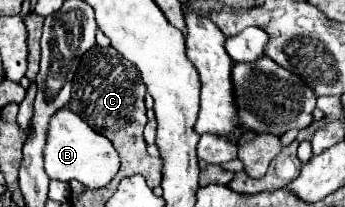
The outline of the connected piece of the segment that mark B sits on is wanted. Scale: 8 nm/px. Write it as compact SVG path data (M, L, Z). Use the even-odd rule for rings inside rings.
M67 108L59 110L53 116L47 134L47 148L43 154L45 154L45 172L49 178L63 182L79 180L87 188L103 188L119 172L119 156L111 140L95 132L83 118L79 118Z

